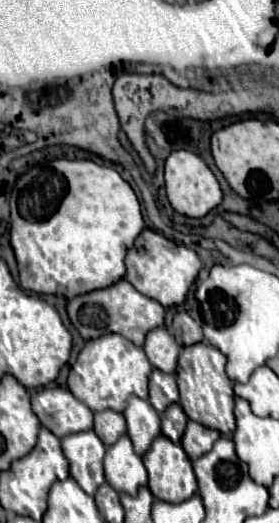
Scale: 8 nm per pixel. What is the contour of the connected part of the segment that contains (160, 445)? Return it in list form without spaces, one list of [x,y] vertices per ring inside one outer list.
[[[158,436],[142,456],[148,470],[148,488],[164,502],[184,502],[196,494],[198,484],[182,446]]]

